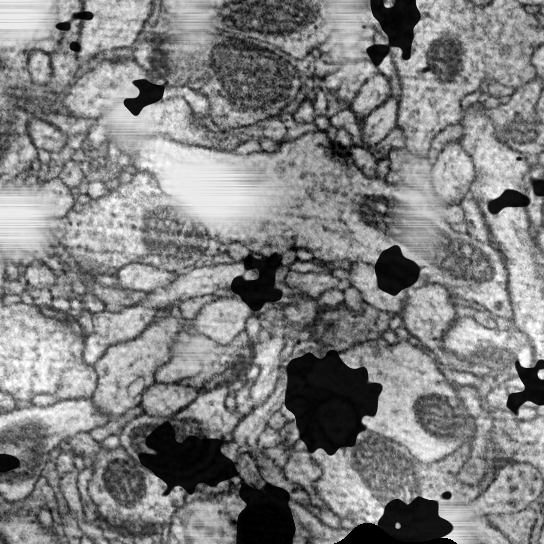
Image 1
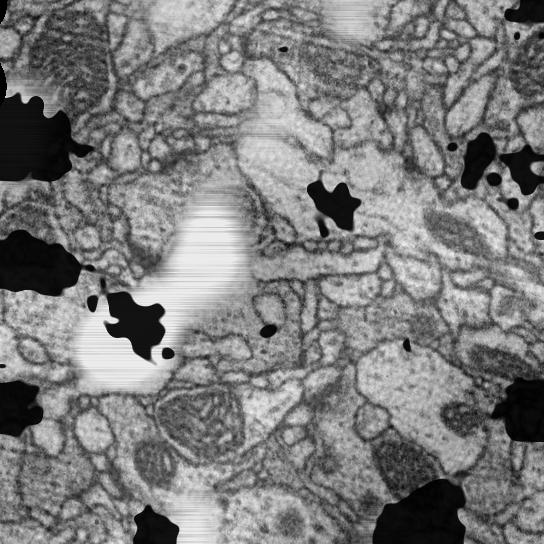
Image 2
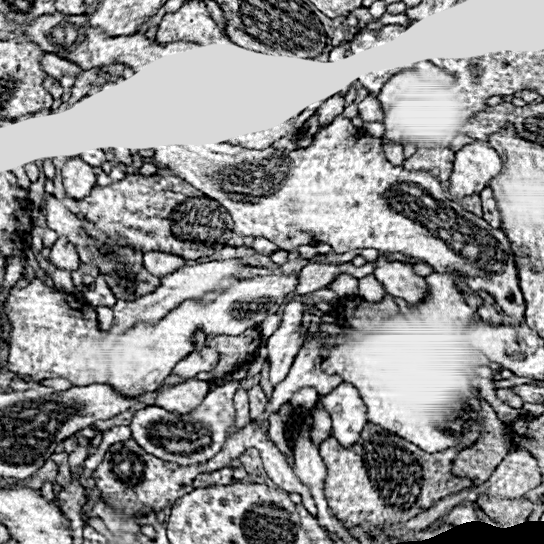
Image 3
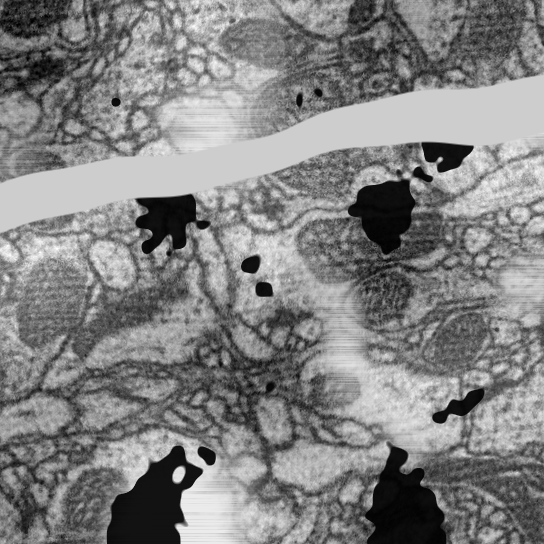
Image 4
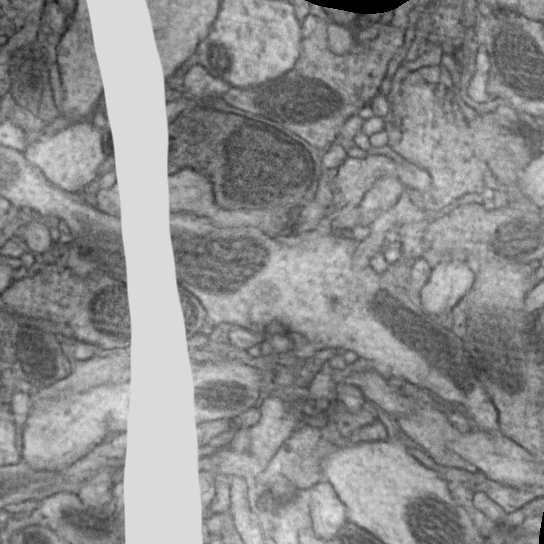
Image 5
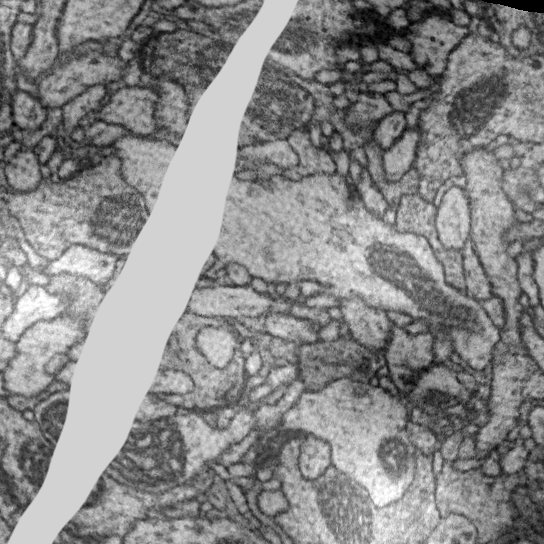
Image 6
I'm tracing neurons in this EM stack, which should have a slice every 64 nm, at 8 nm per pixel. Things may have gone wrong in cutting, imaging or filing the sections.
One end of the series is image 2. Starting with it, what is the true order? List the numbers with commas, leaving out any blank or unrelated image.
2, 6, 1, 3, 5, 4

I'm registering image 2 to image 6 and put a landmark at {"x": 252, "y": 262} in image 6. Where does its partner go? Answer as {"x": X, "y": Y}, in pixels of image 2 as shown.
{"x": 303, "y": 225}

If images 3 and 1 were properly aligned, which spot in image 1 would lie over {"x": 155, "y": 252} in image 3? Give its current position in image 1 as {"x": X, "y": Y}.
{"x": 134, "y": 265}

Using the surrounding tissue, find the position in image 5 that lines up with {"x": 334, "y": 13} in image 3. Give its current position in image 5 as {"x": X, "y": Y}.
{"x": 321, "y": 141}

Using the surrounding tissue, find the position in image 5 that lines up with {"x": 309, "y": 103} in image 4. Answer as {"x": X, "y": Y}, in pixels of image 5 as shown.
{"x": 258, "y": 154}

